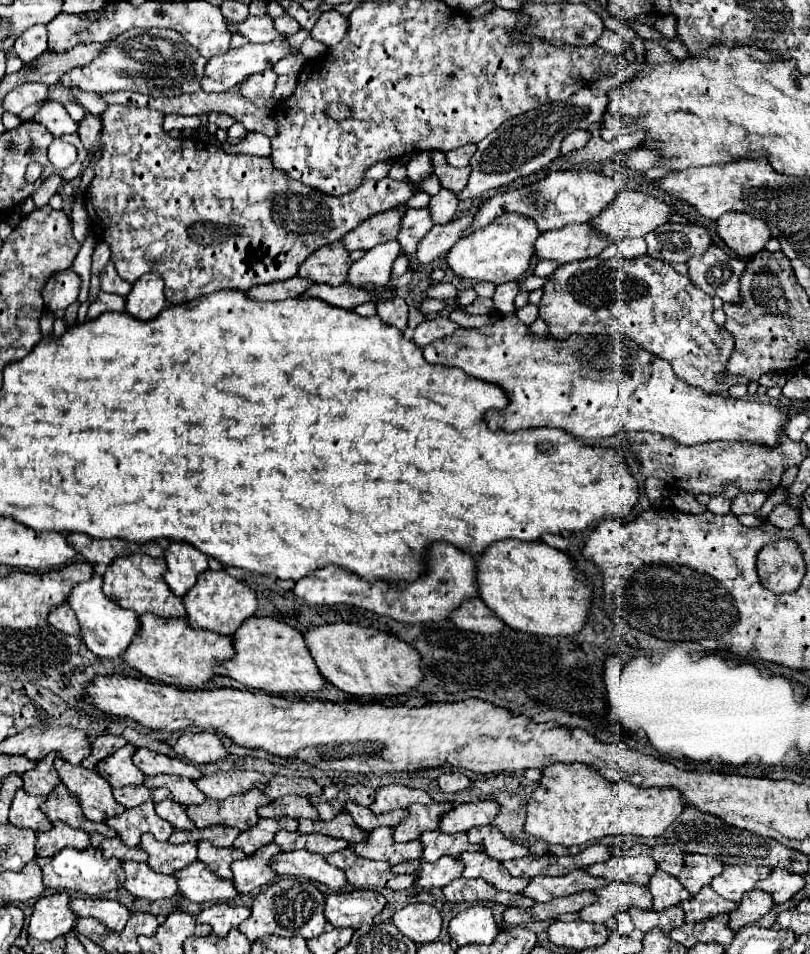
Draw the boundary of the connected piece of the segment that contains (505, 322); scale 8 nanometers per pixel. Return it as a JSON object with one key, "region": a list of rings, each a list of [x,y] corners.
{"region":[[[502,314],[494,324],[482,328],[460,328],[454,334],[426,346],[424,358],[432,364],[456,366],[474,378],[496,382],[510,394],[510,406],[506,410],[486,414],[490,430],[502,428],[512,432],[520,428],[552,426],[584,438],[586,442],[608,438],[618,432],[648,430],[670,436],[676,442],[688,446],[712,440],[746,440],[774,446],[778,436],[784,434],[784,424],[788,420],[788,416],[780,414],[772,404],[760,400],[732,400],[718,394],[712,396],[700,388],[686,386],[686,382],[676,378],[666,360],[634,346],[630,338],[606,338],[606,334],[572,334],[568,340],[558,342],[550,336],[534,336],[530,326],[526,326],[516,314]]]}

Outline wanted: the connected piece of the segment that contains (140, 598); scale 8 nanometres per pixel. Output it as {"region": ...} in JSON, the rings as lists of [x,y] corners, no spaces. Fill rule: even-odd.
{"region":[[[132,554],[126,558],[116,558],[116,562],[110,564],[104,572],[104,594],[112,598],[116,604],[120,604],[122,608],[130,608],[136,614],[152,612],[164,618],[186,616],[184,602],[182,598],[170,592],[170,588],[164,582],[164,572],[166,572],[166,560],[162,556],[152,558],[146,554]]]}

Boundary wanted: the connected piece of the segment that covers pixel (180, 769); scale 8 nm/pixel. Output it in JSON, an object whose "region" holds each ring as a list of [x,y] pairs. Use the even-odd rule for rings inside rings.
{"region":[[[138,748],[134,754],[134,764],[146,774],[146,776],[158,776],[158,774],[176,774],[176,776],[186,776],[190,780],[202,778],[202,772],[188,764],[182,762],[180,758],[170,758],[166,754],[152,752],[148,748]]]}

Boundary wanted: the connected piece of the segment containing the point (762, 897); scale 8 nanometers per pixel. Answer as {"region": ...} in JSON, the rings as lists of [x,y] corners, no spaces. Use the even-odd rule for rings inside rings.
{"region":[[[754,888],[754,890],[746,892],[740,906],[734,912],[730,912],[728,926],[732,930],[740,930],[744,926],[750,926],[756,920],[760,920],[766,912],[770,912],[772,906],[774,906],[774,900],[770,898],[770,894]]]}

